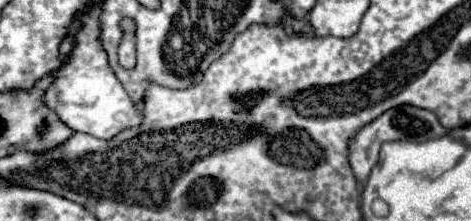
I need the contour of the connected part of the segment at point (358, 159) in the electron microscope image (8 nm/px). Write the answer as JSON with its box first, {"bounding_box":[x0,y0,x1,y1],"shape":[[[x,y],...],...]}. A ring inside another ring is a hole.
{"bounding_box":[349,105,447,183],"shape":[[[413,105],[393,107],[393,109],[385,111],[381,117],[377,117],[377,121],[371,121],[369,125],[361,127],[353,135],[353,141],[349,141],[349,163],[351,163],[351,169],[353,169],[355,177],[365,183],[369,173],[371,173],[371,169],[379,161],[379,147],[381,147],[381,143],[397,141],[397,139],[405,139],[405,141],[413,141],[413,143],[423,143],[423,141],[437,139],[437,137],[443,137],[443,135],[447,135],[447,131],[441,127],[441,123],[437,121],[435,113],[431,113],[427,109],[413,107]]]}

